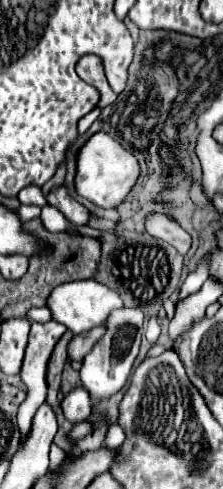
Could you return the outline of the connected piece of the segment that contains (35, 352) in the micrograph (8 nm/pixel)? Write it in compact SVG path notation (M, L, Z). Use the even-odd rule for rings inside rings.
M53 320L45 322L45 324L35 322L31 326L29 344L27 344L23 368L21 368L21 380L27 386L27 398L21 404L19 414L17 414L21 436L25 436L25 432L29 432L29 424L31 424L35 412L45 402L45 396L47 396L47 384L45 384L47 360L53 352L53 346L57 344L57 340L65 332L67 332L67 328L63 324L55 324Z

